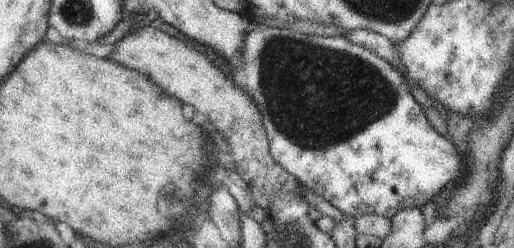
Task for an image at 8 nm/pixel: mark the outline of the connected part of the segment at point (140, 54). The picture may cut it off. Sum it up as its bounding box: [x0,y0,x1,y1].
[106,26,298,210]

